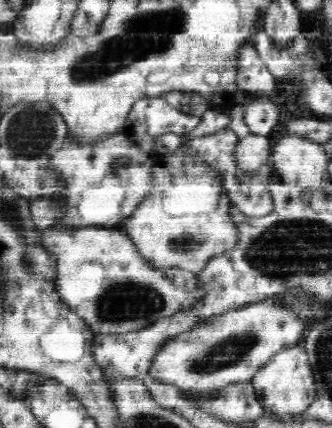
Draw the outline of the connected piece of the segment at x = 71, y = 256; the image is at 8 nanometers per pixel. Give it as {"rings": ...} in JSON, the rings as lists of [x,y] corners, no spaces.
{"rings":[[[84,227],[79,229],[65,229],[65,228],[51,228],[41,231],[39,245],[43,247],[51,256],[55,258],[55,268],[57,268],[57,282],[56,288],[61,301],[65,303],[78,317],[87,323],[87,326],[96,334],[127,334],[129,332],[137,331],[152,325],[153,322],[159,321],[163,317],[171,317],[179,312],[189,312],[197,302],[201,302],[205,298],[205,287],[201,283],[201,279],[197,277],[196,273],[181,269],[155,269],[150,268],[145,260],[142,260],[138,250],[134,247],[134,242],[126,236],[122,228],[119,230],[111,230],[111,228],[101,227]]]}

